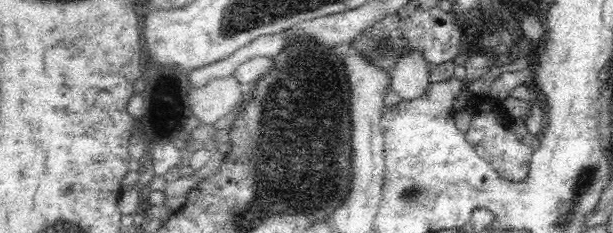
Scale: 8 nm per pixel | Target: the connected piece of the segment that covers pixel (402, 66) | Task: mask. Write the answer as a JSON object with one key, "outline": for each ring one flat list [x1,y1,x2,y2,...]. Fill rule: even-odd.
{"outline":[[403,51,392,69,390,87,405,101,425,95,432,81,427,62,420,51]]}

